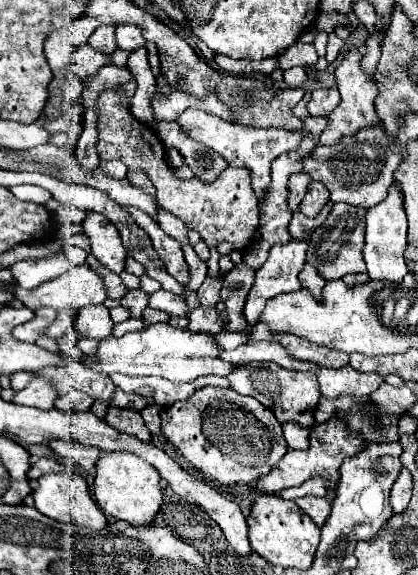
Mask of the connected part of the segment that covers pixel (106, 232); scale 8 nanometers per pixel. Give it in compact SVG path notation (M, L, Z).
M87 210L87 216L83 220L83 232L89 236L91 254L111 272L119 274L125 266L127 252L121 244L117 228L103 214Z

